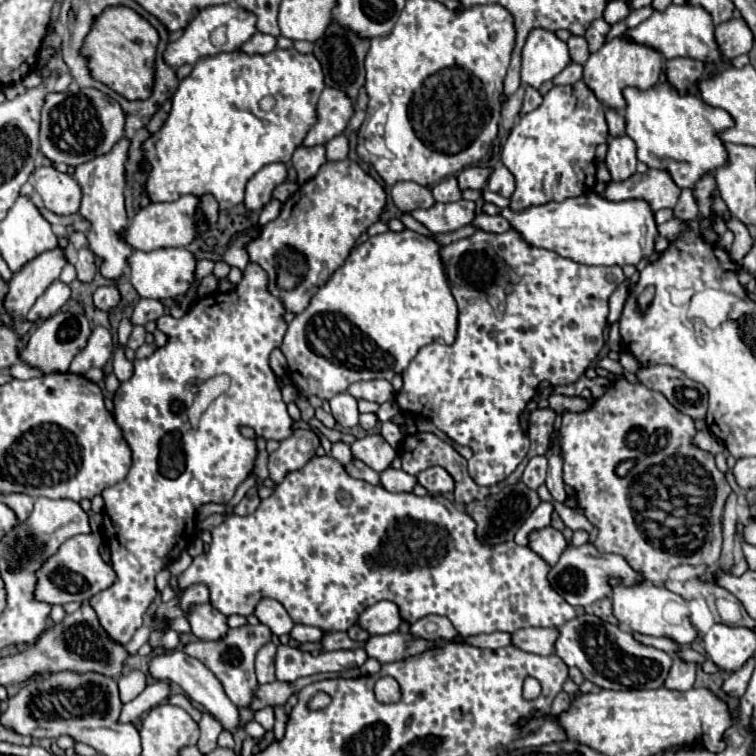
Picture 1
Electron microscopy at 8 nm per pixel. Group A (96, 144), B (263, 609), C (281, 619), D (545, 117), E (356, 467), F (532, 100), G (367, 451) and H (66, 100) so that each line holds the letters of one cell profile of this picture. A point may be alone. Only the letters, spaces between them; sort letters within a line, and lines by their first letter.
A H
B C
D
E
F
G

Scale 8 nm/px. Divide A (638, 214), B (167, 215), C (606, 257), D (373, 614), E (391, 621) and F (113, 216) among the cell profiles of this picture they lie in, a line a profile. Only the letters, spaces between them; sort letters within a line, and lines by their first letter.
A C
B
D E
F

